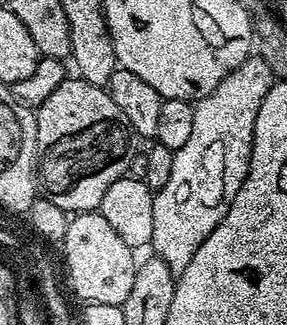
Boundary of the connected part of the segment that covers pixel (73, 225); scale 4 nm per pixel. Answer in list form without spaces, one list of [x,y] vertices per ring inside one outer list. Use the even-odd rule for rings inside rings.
[[[88,212],[86,214],[76,214],[68,221],[67,231],[61,243],[63,258],[67,261],[67,278],[71,281],[71,290],[82,301],[87,304],[113,304],[122,306],[133,288],[133,276],[137,265],[136,251],[121,236],[117,236],[117,231],[105,220],[105,216],[98,212]]]

